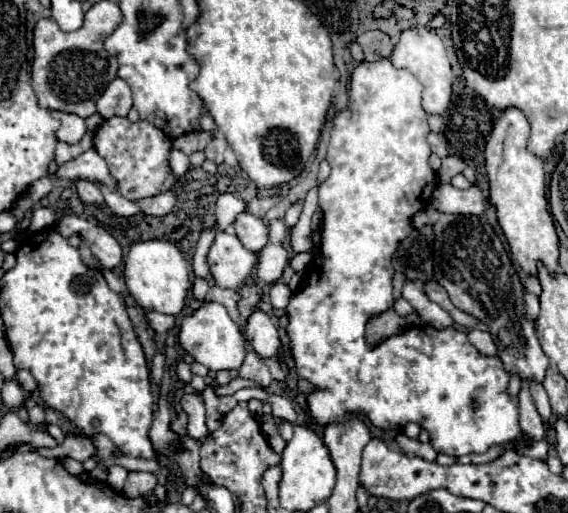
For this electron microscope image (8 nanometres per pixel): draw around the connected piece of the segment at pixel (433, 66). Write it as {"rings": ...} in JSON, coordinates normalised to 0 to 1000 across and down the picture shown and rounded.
{"rings":[[[727,53],[727,57],[713,57],[706,64],[702,84],[695,88],[688,123],[695,131],[710,131],[717,138],[724,138],[738,162],[745,166],[745,212],[755,224],[780,224],[794,201],[794,162],[798,162],[798,138],[794,138],[794,123],[787,115],[787,99],[780,92],[780,80],[773,76],[773,68],[762,57],[752,53]]]}

